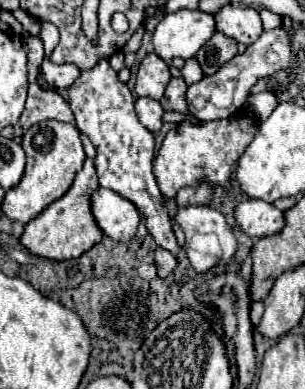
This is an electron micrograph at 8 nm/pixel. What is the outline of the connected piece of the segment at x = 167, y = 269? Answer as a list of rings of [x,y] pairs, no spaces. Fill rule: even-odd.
[[[156,249],[156,267],[158,267],[158,277],[166,277],[168,273],[172,273],[174,269],[176,269],[176,265],[178,265],[178,259],[170,253],[170,251],[166,251],[166,249]]]

